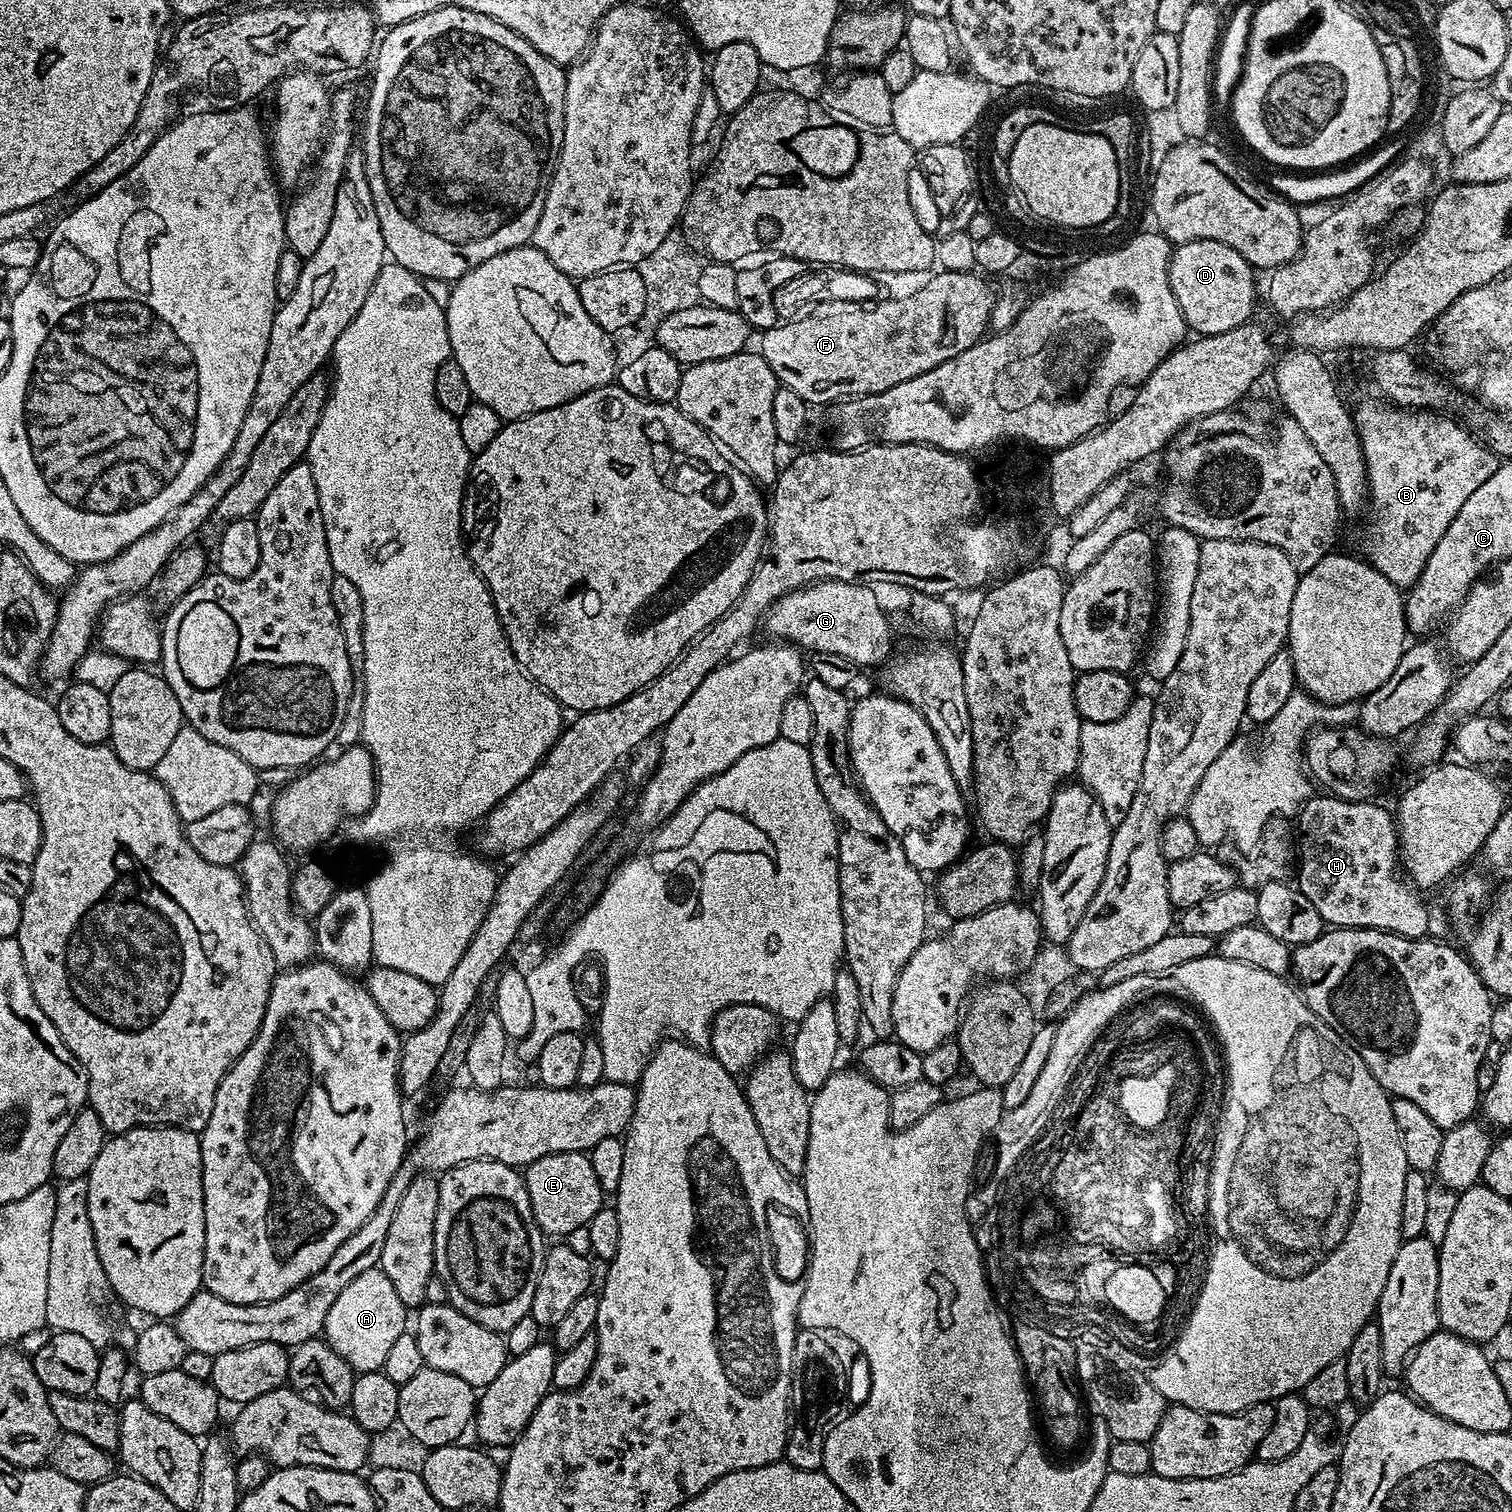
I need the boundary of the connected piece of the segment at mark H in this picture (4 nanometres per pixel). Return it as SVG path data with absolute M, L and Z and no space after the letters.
M1316 794L1305 801L1294 824L1298 833L1300 892L1310 898L1314 910L1318 910L1325 925L1332 928L1379 928L1381 932L1393 932L1411 940L1427 937L1428 908L1420 897L1423 895L1402 875L1395 815L1368 800L1341 800L1331 794L1320 795L1324 796Z

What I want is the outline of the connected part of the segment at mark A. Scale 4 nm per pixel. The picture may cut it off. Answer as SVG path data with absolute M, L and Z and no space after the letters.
M379 1267L366 1270L338 1294L330 1314L326 1314L323 1339L352 1368L353 1373L379 1372L383 1369L388 1351L392 1349L398 1334L406 1331L410 1324L410 1312L402 1298L394 1291L390 1278Z

